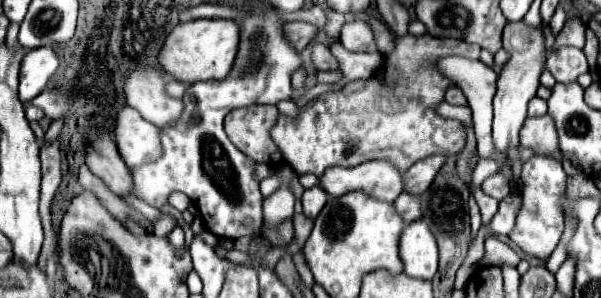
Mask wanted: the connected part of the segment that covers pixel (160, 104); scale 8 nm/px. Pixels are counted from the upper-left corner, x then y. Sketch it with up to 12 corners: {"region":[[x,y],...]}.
{"region":[[152,67],[126,79],[126,99],[146,121],[168,127],[182,99],[164,89]]}

